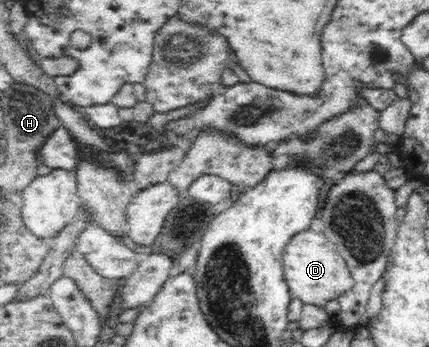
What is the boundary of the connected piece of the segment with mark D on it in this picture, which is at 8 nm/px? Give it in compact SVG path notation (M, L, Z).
M310 228L297 233L287 243L282 262L285 282L289 286L291 297L301 300L304 304L325 306L327 301L336 299L338 295L347 292L355 285L345 258L337 247L324 233L316 233Z

